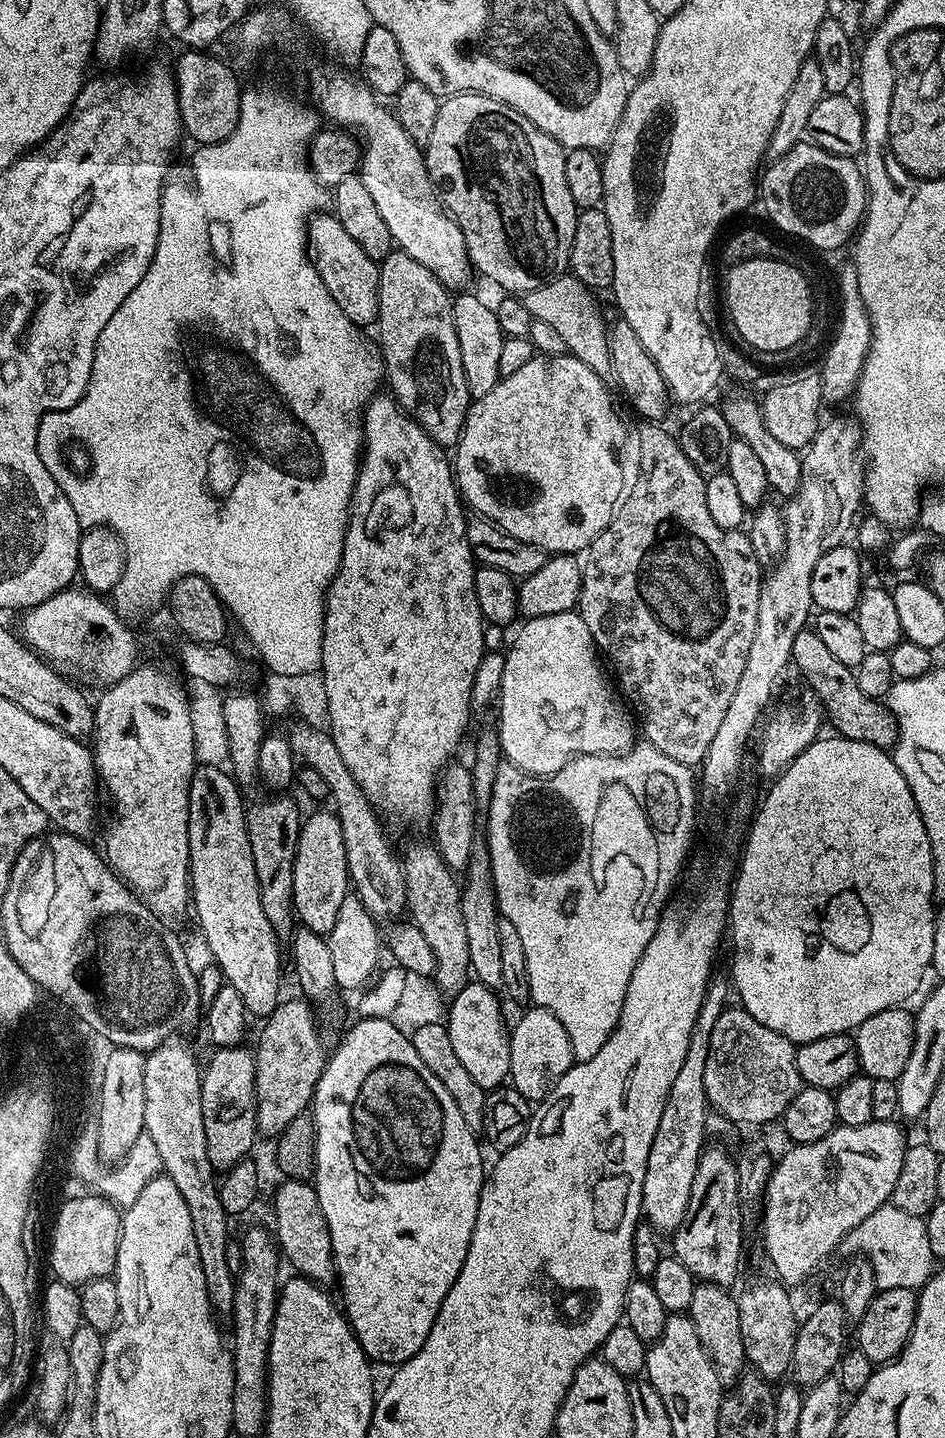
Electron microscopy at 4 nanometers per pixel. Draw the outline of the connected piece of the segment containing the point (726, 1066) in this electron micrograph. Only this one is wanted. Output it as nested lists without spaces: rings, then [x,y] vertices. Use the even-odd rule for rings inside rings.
[[[743,1006],[735,1007],[724,1010],[710,1035],[705,1070],[708,1103],[713,1109],[720,1108],[721,1114],[736,1124],[779,1121],[802,1087],[796,1061],[797,1045],[762,1026]]]

